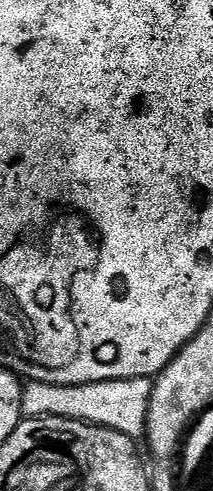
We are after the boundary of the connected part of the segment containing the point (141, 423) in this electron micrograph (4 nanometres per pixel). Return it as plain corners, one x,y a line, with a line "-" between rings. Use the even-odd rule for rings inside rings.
148,376
90,384
44,384
34,380
24,385
21,411
29,418
58,416
84,424
98,424
100,428
110,428
119,434
141,438
145,436
145,427
149,425
153,386
154,381

